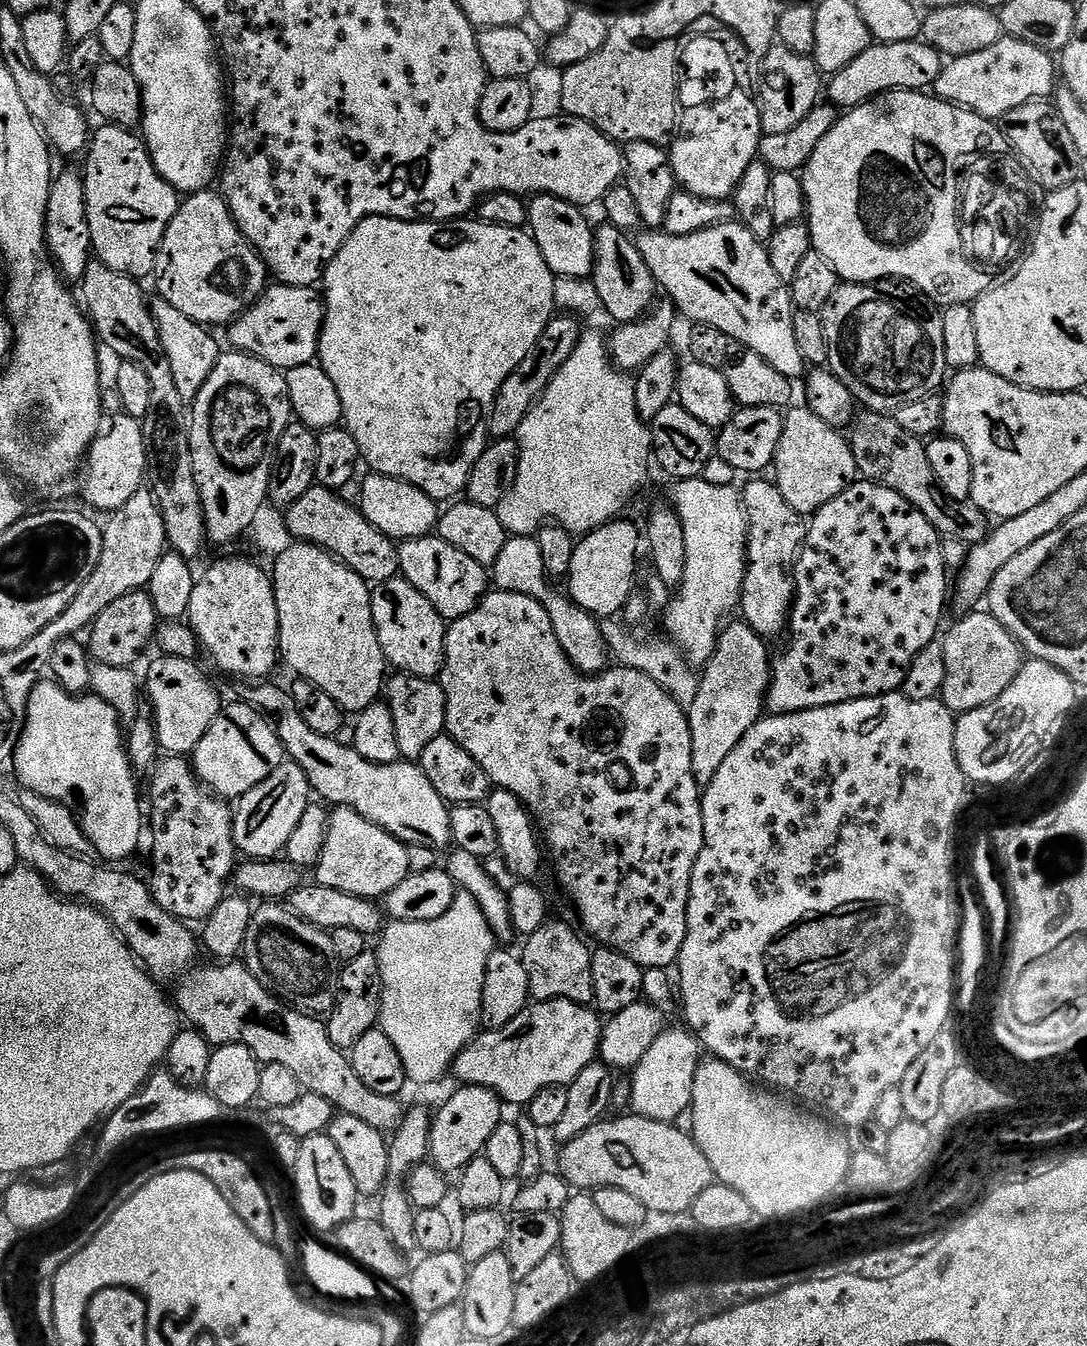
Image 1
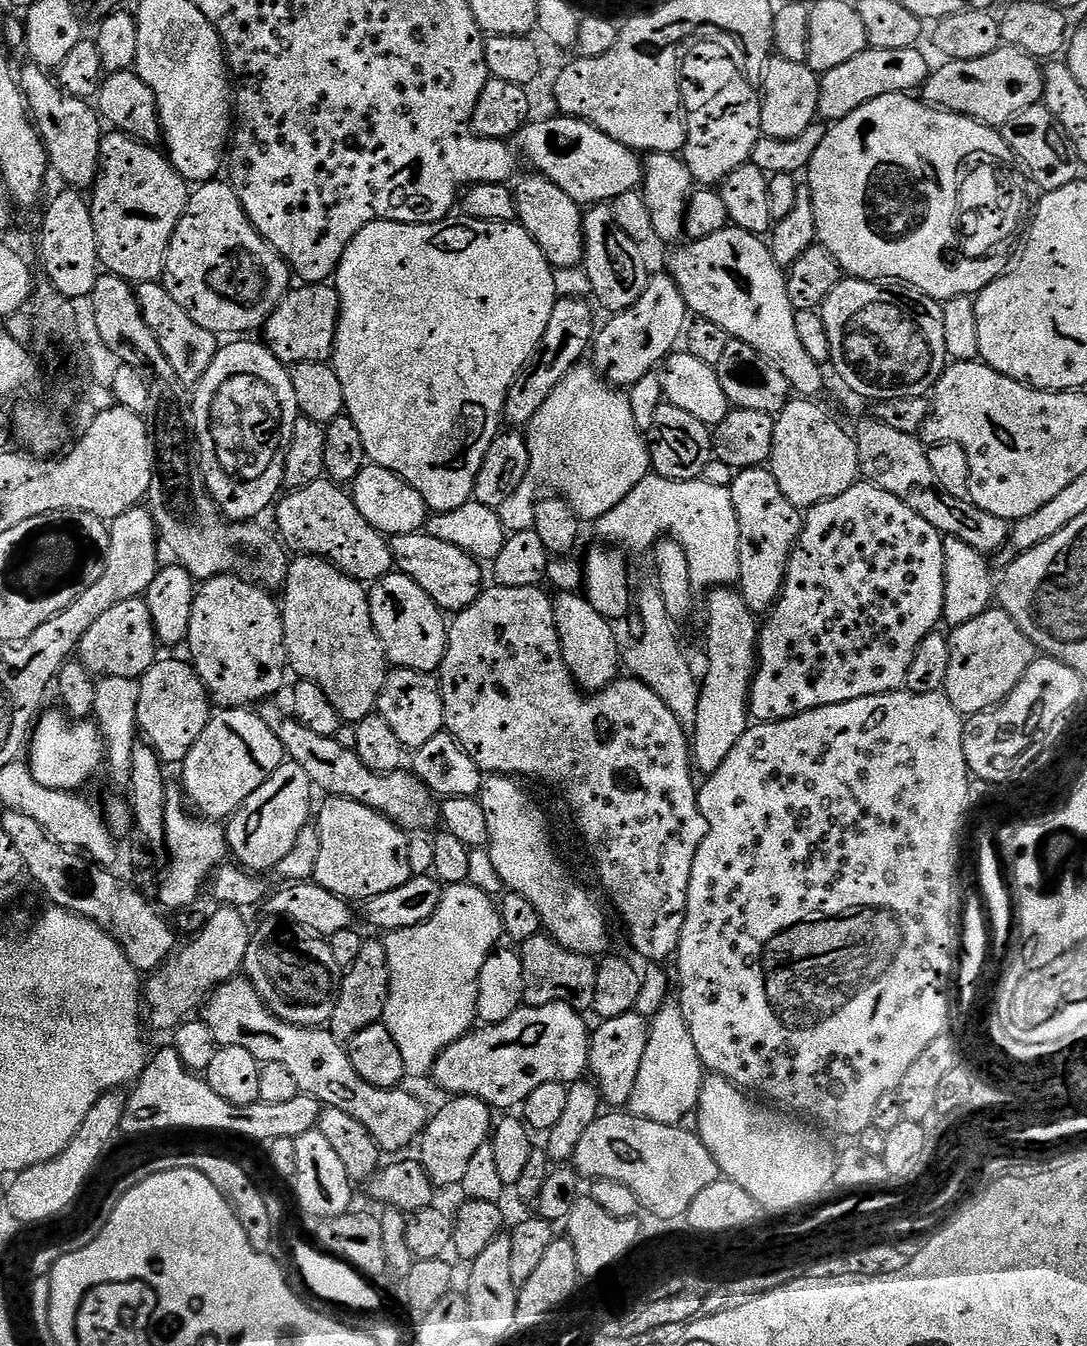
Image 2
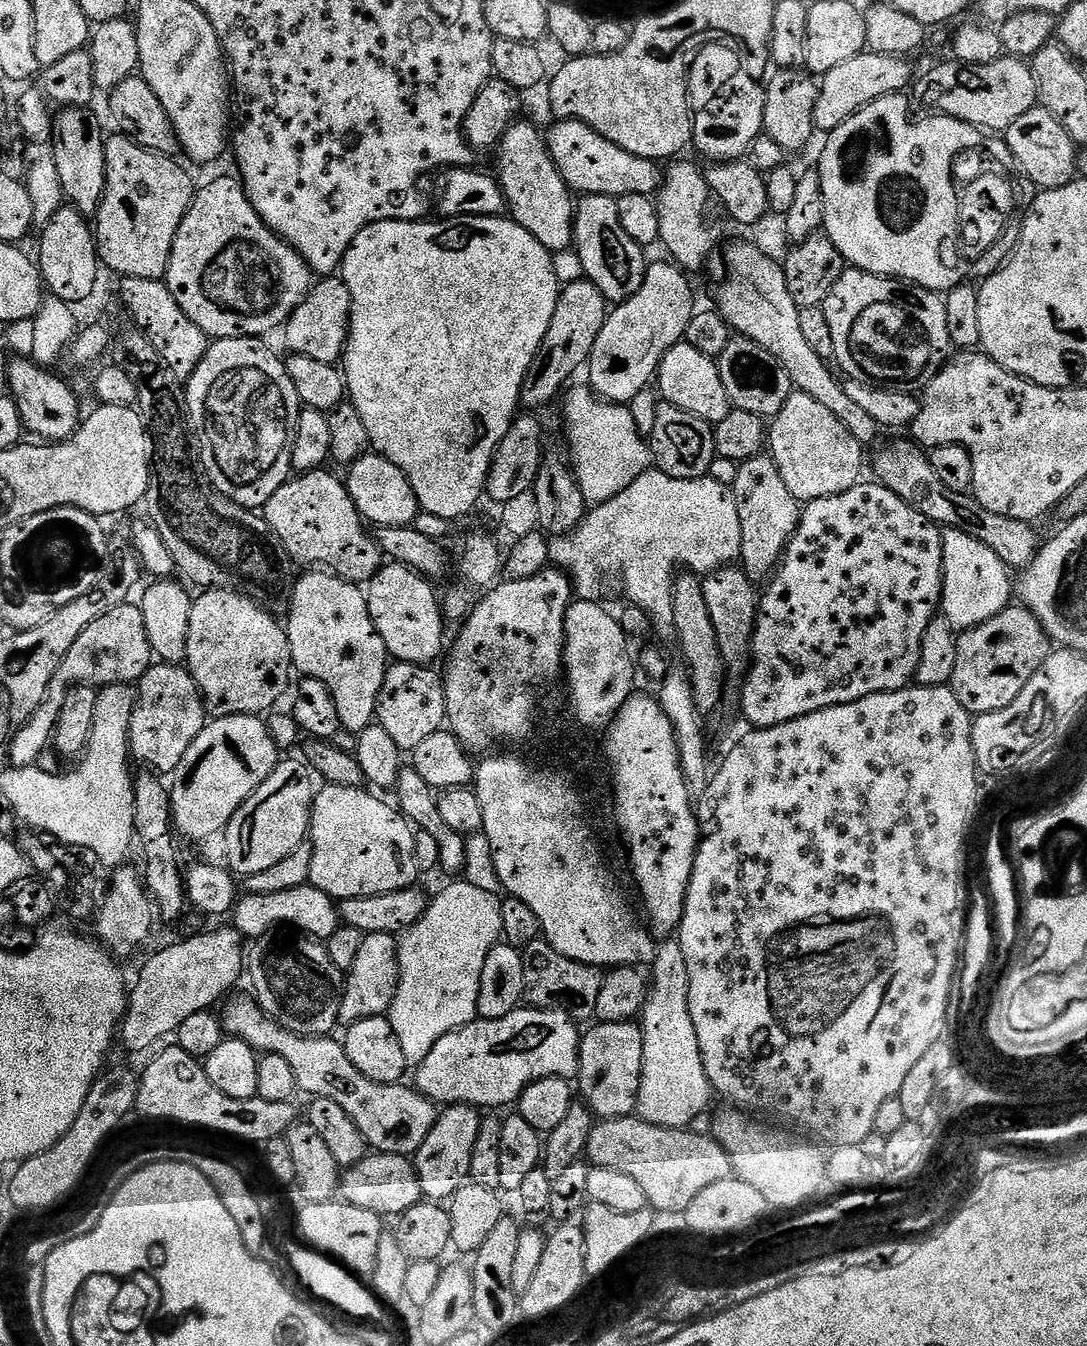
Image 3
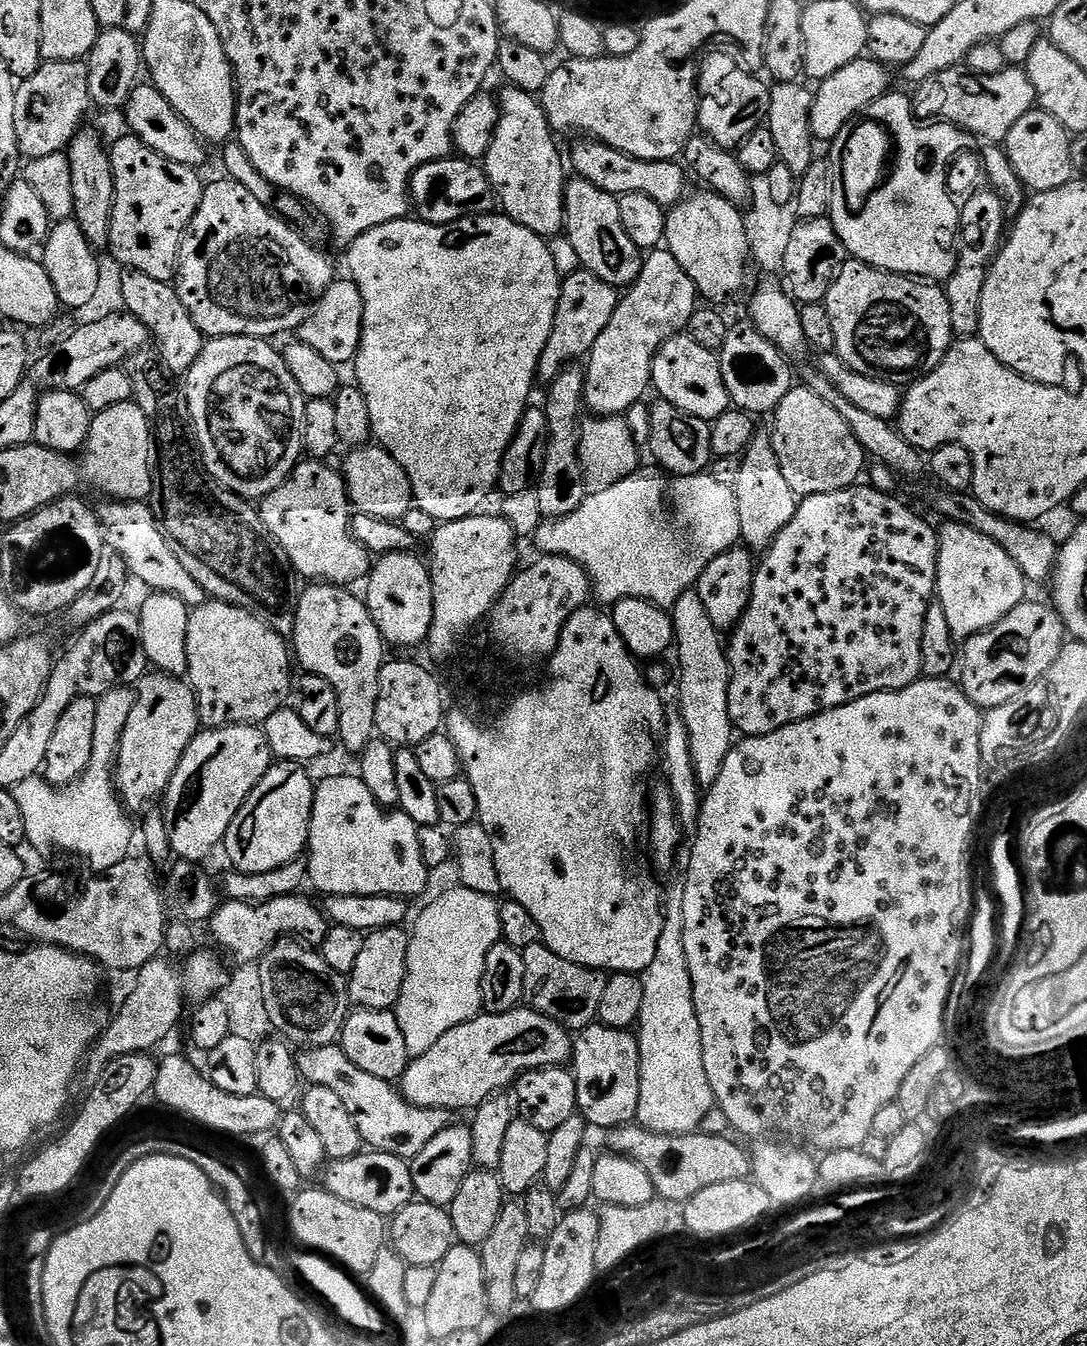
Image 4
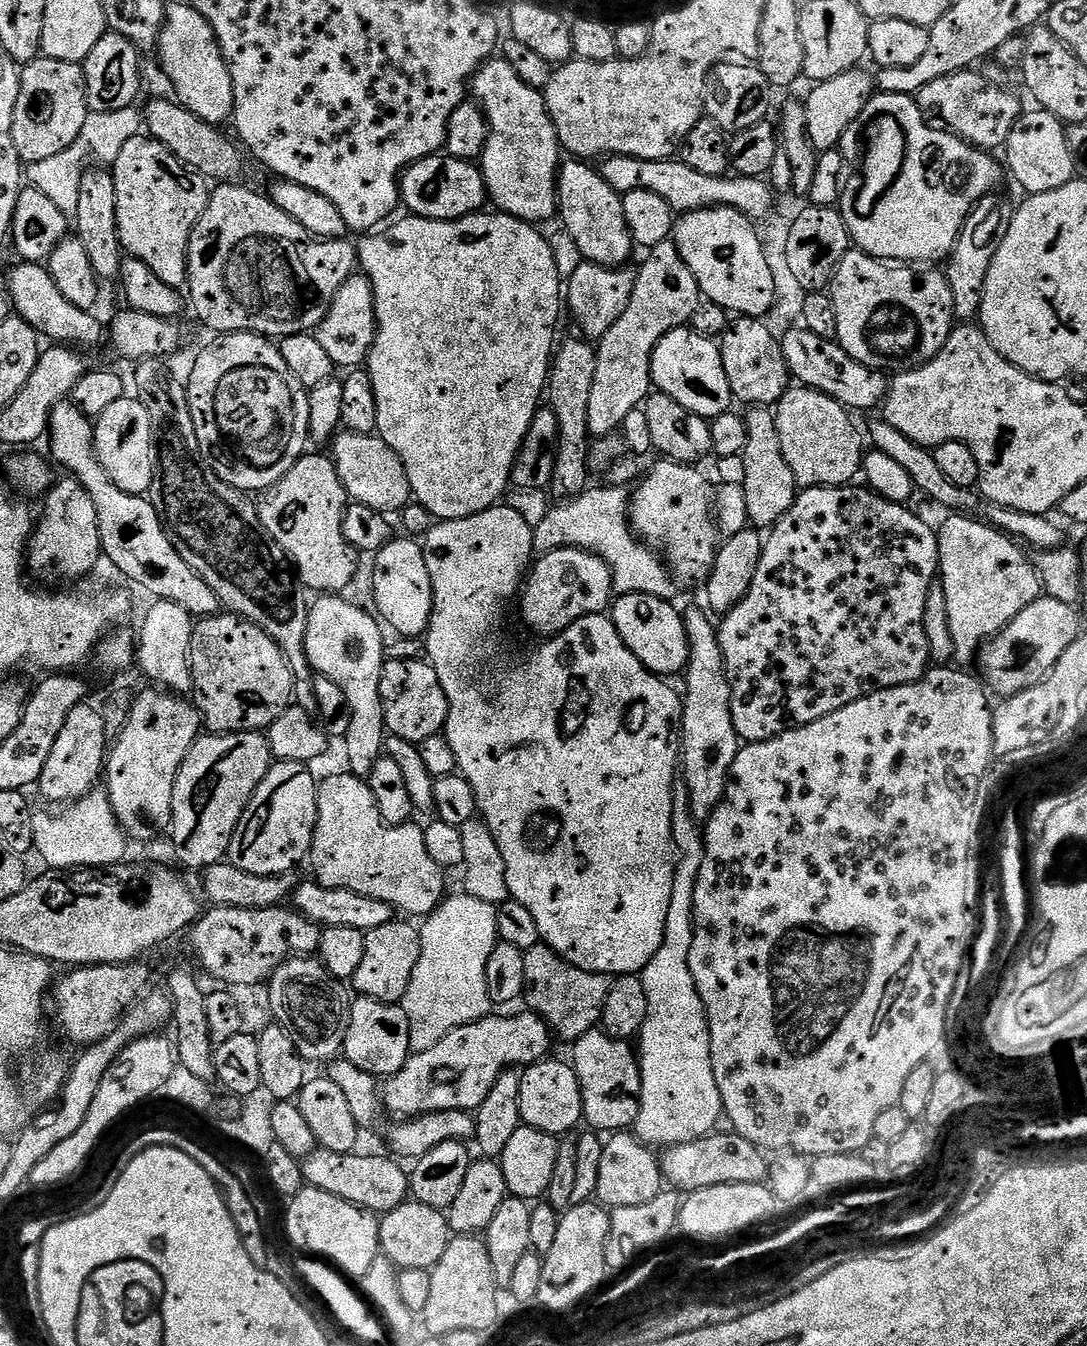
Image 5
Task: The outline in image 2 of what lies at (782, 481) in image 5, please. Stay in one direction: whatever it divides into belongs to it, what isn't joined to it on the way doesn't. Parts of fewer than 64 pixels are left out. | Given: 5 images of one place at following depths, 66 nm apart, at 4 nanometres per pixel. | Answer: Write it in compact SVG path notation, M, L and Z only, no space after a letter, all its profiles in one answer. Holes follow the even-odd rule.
M767 467L739 469L732 477L730 491L738 518L738 590L752 612L767 614L780 599L792 547L804 529L804 516L782 494Z

